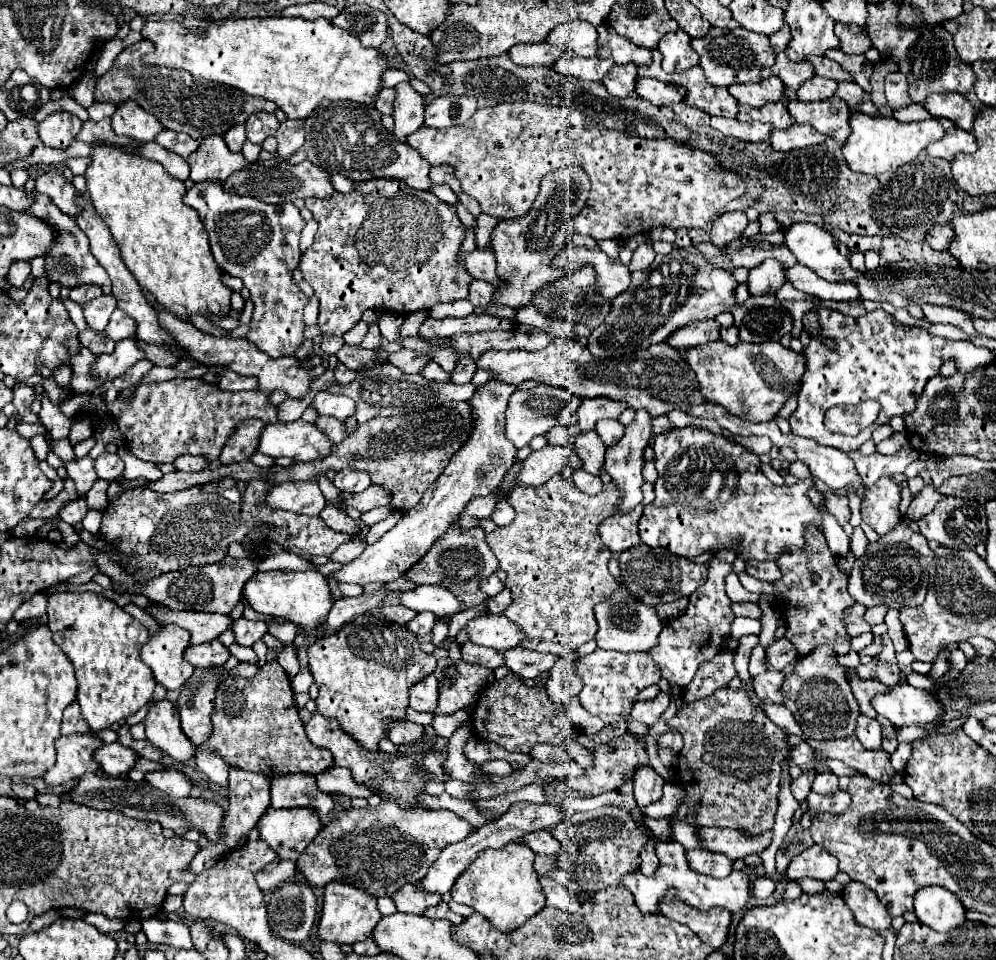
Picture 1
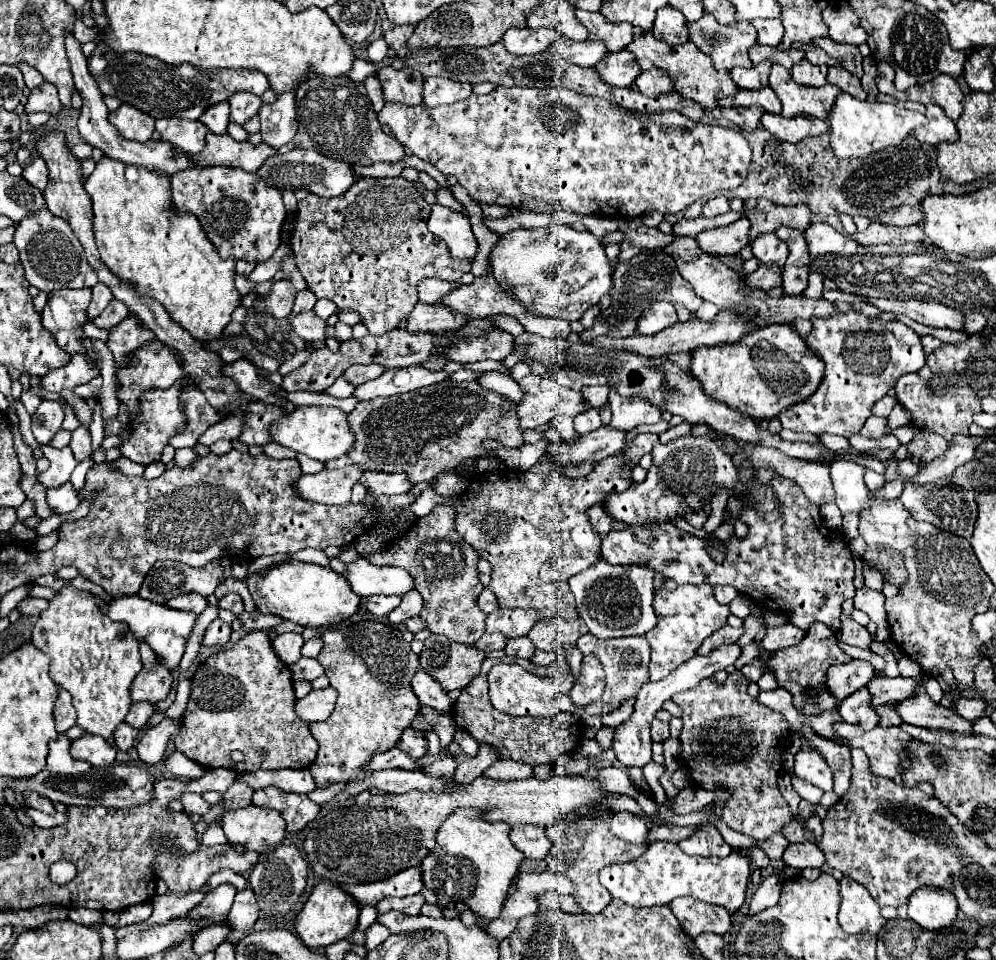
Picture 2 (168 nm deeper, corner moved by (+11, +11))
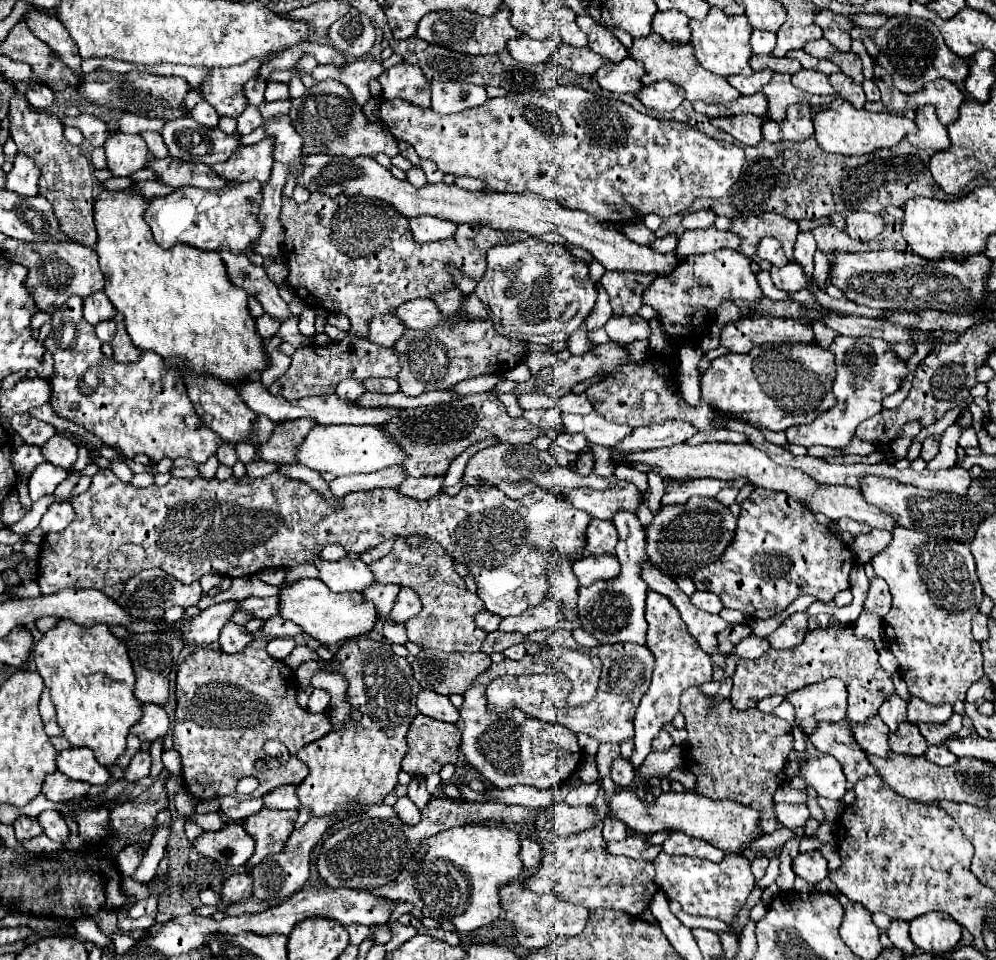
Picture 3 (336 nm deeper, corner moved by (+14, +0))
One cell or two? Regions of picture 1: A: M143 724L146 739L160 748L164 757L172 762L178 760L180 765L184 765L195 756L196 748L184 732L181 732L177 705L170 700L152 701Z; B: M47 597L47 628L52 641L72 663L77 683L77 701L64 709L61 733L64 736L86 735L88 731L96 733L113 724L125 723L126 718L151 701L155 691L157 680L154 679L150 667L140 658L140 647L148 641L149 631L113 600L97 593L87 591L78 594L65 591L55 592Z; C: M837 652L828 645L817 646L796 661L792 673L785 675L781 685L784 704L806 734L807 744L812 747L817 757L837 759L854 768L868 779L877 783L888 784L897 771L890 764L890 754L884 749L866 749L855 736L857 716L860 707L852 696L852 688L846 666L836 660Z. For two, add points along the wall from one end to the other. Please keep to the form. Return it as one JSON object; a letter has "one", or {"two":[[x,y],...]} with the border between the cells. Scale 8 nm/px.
{"A":"one","B":{"two":[[77,700],[83,720],[90,730]]},"C":{"two":[[854,735],[825,740],[809,739]]}}

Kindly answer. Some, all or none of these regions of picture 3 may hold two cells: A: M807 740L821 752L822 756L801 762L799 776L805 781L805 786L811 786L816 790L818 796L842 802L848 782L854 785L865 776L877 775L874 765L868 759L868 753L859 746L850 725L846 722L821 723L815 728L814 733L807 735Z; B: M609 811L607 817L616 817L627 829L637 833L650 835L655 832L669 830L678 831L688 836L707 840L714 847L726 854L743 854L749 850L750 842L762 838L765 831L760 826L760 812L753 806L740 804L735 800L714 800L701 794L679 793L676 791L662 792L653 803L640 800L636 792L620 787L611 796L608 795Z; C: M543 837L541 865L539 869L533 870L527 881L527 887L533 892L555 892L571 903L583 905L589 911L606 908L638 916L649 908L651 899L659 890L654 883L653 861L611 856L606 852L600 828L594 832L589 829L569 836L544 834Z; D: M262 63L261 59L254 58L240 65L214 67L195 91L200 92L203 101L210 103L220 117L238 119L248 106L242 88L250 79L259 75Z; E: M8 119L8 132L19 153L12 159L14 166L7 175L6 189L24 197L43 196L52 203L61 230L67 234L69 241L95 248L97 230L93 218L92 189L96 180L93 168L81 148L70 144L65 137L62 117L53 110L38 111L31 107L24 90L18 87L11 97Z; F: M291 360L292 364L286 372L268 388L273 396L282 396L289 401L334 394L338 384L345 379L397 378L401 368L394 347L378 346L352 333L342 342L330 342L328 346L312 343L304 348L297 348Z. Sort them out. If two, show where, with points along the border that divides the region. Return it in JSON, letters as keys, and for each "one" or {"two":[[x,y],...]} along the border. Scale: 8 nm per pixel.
{"A":{"two":[[822,755],[831,754],[839,762],[847,782]]},"B":"one","C":"one","D":"one","E":{"two":[[19,153],[28,155],[39,170],[40,174],[37,184],[39,194]]},"F":"one"}

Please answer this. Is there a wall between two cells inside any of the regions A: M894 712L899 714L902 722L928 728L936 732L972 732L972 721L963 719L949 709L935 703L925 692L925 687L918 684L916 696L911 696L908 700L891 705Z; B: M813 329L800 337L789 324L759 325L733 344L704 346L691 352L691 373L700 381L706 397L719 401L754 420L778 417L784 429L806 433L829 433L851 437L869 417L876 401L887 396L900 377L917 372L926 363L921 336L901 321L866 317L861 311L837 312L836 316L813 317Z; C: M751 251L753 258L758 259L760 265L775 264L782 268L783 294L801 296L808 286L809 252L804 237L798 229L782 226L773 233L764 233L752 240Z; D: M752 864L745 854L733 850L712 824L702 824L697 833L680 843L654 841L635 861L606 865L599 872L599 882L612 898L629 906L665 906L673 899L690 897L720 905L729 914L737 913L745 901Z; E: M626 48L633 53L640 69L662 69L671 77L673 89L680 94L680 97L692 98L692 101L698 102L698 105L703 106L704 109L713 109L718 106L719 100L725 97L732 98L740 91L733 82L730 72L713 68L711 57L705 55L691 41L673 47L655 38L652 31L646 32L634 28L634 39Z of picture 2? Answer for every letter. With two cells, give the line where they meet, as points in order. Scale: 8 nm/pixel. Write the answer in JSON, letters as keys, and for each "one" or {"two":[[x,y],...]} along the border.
{"A":"one","B":{"two":[[802,337],[823,364],[822,376],[815,390],[806,399],[791,404],[777,416]]},"C":{"two":[[775,232],[774,234],[786,245],[789,252],[783,268]]},"D":{"two":[[678,843],[678,846],[686,854],[697,856],[723,857],[734,850]]},"E":"one"}

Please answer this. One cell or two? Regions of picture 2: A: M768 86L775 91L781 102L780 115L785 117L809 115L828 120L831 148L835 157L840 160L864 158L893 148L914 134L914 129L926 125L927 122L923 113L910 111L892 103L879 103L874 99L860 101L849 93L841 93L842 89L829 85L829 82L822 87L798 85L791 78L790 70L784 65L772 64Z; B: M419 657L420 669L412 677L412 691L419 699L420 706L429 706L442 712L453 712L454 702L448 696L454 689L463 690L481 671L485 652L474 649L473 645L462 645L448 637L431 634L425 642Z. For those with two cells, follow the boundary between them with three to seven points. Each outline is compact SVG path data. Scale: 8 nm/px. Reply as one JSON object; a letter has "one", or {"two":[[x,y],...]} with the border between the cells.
{"A":{"two":[[841,93],[833,101],[832,107],[827,114],[828,119]]},"B":{"two":[[420,669],[422,668],[446,692]]}}

